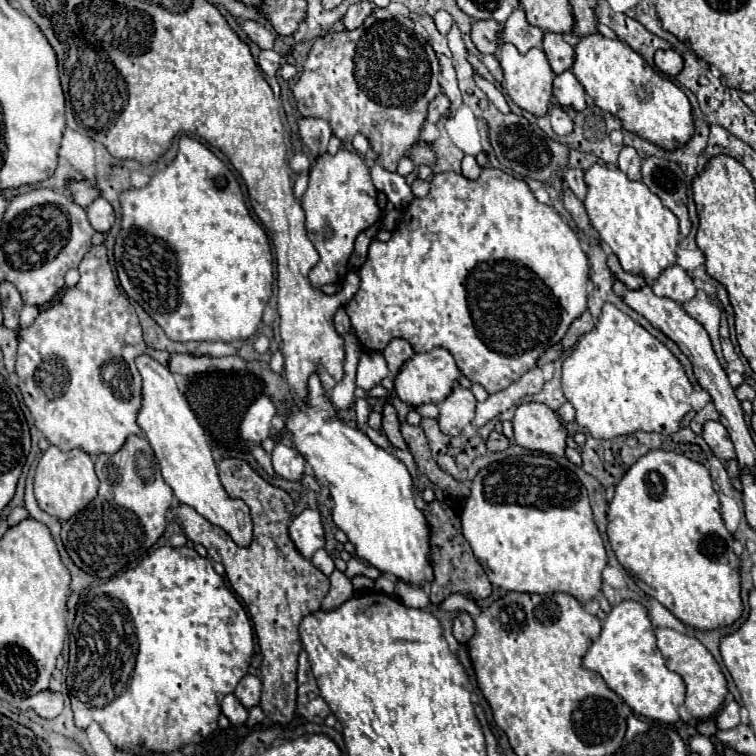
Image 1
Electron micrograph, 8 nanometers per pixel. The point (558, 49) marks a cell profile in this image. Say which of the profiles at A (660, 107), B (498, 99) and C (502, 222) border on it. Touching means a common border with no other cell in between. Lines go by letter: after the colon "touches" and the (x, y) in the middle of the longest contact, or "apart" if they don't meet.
A: touches (573, 55)
B: apart
C: apart

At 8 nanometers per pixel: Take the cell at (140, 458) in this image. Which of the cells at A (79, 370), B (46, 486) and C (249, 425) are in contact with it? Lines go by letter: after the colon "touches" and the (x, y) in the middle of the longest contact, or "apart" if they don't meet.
A: touches (121, 447)
B: touches (98, 481)
C: apart

